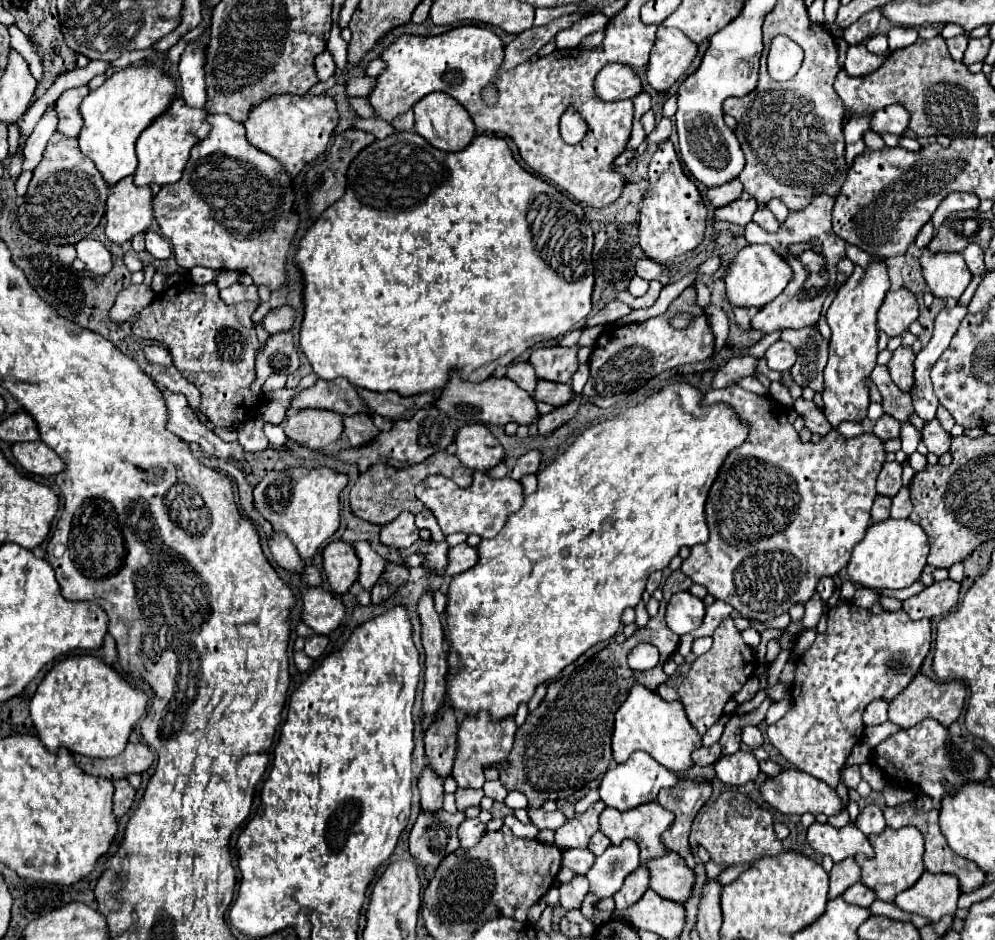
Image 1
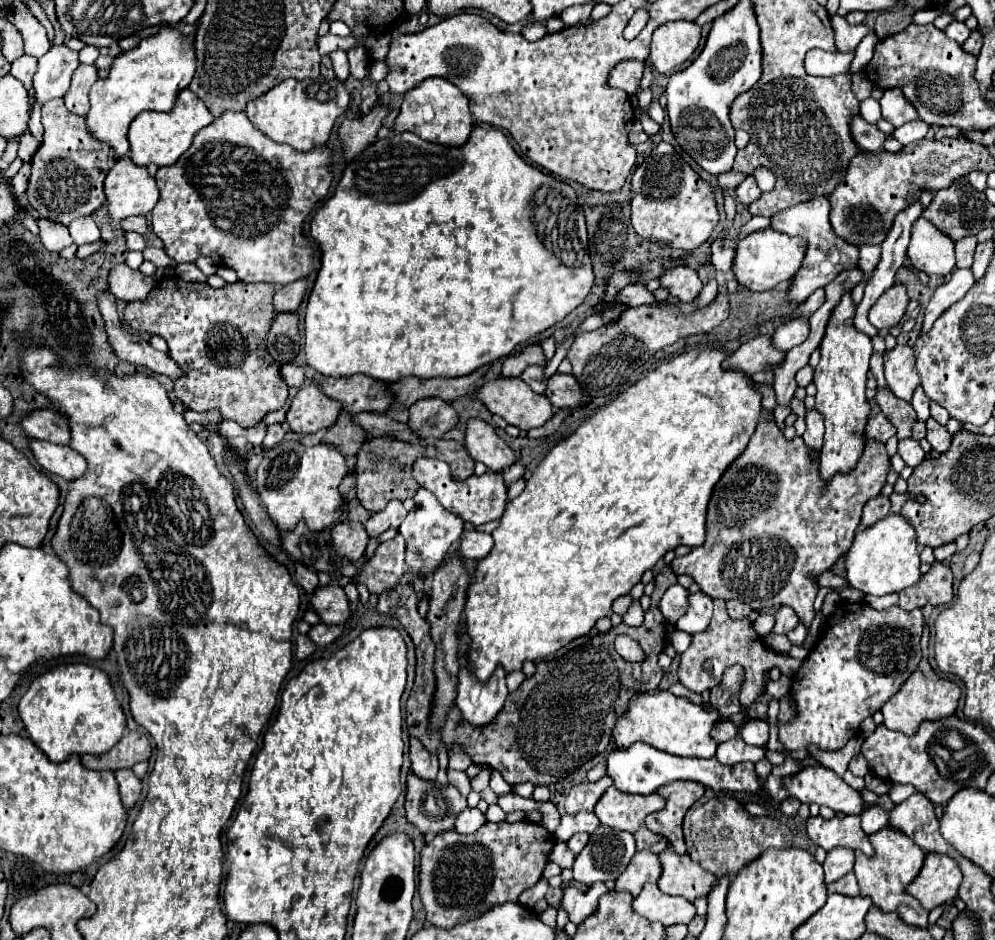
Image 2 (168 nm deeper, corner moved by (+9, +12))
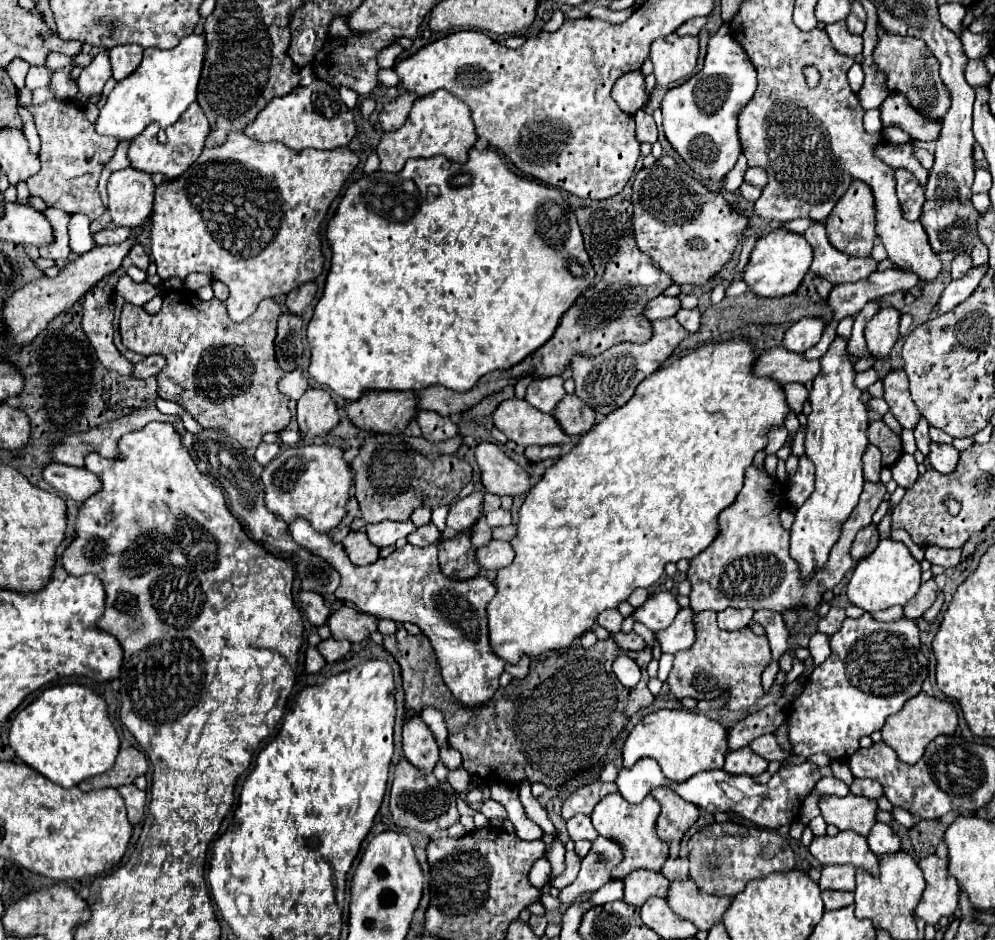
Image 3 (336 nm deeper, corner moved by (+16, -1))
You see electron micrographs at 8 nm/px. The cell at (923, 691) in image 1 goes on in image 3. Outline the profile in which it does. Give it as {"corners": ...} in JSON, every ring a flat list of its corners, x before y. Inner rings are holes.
{"corners":[[920,692,912,700,908,700,898,714,888,716,882,728,882,740,896,750,902,762,916,764,930,740,934,740,940,734,946,734,946,736,954,734,956,726,958,726,958,714,950,702,938,700,934,696,928,696,926,692]]}

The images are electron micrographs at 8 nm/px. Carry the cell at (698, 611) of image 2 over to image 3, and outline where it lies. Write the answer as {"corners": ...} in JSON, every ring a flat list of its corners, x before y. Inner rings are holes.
{"corners":[[682,608,676,614,674,622,668,628,664,628,664,632,656,632,656,636,660,640,662,652,676,654,680,650,688,650,696,640,692,608]]}

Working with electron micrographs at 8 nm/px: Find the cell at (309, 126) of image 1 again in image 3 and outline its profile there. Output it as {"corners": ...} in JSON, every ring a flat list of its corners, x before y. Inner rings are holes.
{"corners":[[314,80,312,86,298,86,296,92,274,98,256,120,244,128,244,132,258,142,282,142,300,152,306,148,334,150,346,146,352,140,356,126,352,110,340,100,338,92,322,80]]}

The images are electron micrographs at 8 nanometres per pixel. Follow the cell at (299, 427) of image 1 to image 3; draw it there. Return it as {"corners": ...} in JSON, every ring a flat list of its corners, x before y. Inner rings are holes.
{"corners":[[310,388,298,400,296,420,302,436,328,434,338,424,338,410,332,396,322,388]]}

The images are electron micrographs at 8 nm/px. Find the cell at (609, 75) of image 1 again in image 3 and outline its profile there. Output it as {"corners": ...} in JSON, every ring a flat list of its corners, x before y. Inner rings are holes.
{"corners":[[638,70,620,76,612,86,612,98,626,114,634,114,648,100,644,92,644,76]]}

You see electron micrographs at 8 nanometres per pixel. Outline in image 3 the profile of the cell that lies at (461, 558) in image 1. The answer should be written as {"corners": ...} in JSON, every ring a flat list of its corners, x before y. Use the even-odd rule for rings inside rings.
{"corners":[[490,540,486,546,476,548,476,562,480,564,482,570,504,568,512,562,512,558,514,558,514,552,508,542]]}

